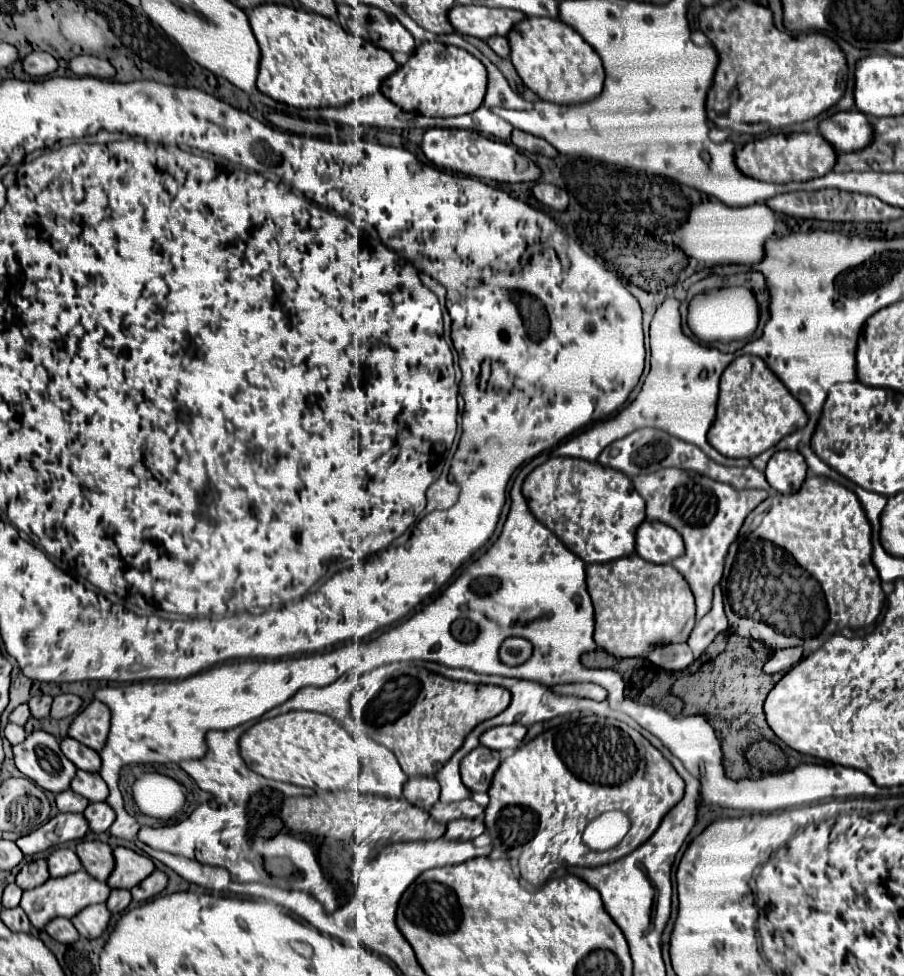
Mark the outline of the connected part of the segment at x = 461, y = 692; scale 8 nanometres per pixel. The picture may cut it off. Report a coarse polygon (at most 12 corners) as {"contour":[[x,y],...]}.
{"contour":[[403,662],[359,678],[351,716],[407,776],[435,776],[501,686]]}

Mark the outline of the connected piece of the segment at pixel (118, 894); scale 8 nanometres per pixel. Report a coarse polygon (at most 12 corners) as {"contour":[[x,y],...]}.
{"contour":[[111,890],[105,904],[121,914],[131,904],[129,890]]}

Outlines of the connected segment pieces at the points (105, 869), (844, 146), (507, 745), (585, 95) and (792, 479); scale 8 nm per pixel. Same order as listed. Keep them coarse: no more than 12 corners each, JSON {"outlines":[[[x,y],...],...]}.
{"outlines":[[[79,842],[75,852],[85,872],[105,882],[113,850],[105,842]],[[859,110],[837,112],[819,122],[819,134],[835,150],[861,150],[873,128]],[[521,724],[495,726],[481,734],[481,744],[512,755],[525,738]],[[525,18],[511,62],[539,98],[599,96],[603,64],[565,22]],[[777,452],[765,468],[781,494],[797,492],[807,476],[799,452]]]}

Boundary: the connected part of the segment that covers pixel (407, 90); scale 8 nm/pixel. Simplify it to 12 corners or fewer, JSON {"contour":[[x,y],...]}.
{"contour":[[423,42],[381,92],[449,118],[483,104],[487,70],[467,50]]}

